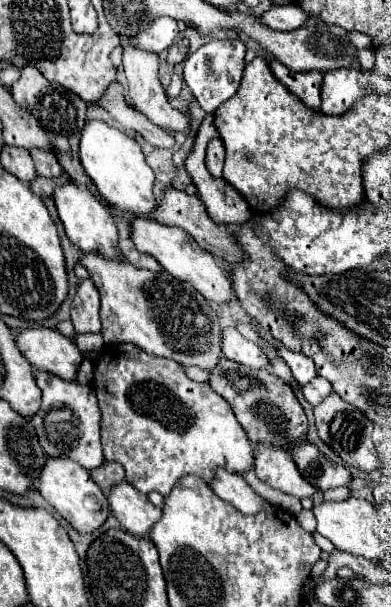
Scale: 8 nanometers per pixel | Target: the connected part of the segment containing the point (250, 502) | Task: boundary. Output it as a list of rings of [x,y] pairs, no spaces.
[[[218,468],[214,472],[214,478],[210,480],[210,488],[224,500],[236,506],[244,514],[256,514],[264,506],[264,498],[258,496],[238,474],[232,474],[224,468]]]

